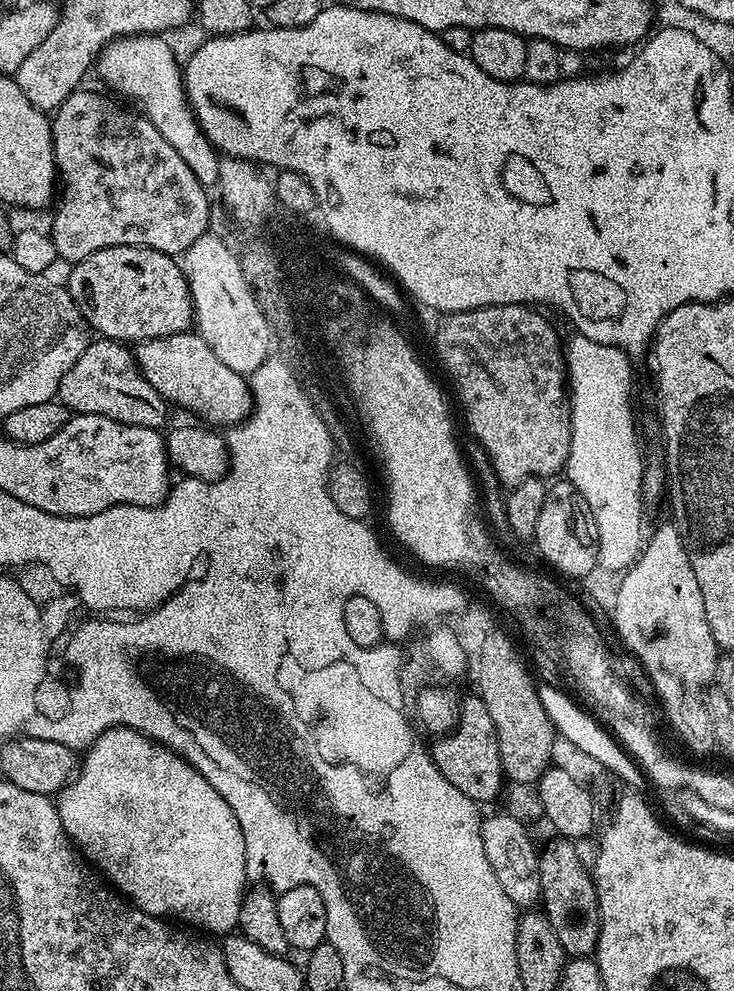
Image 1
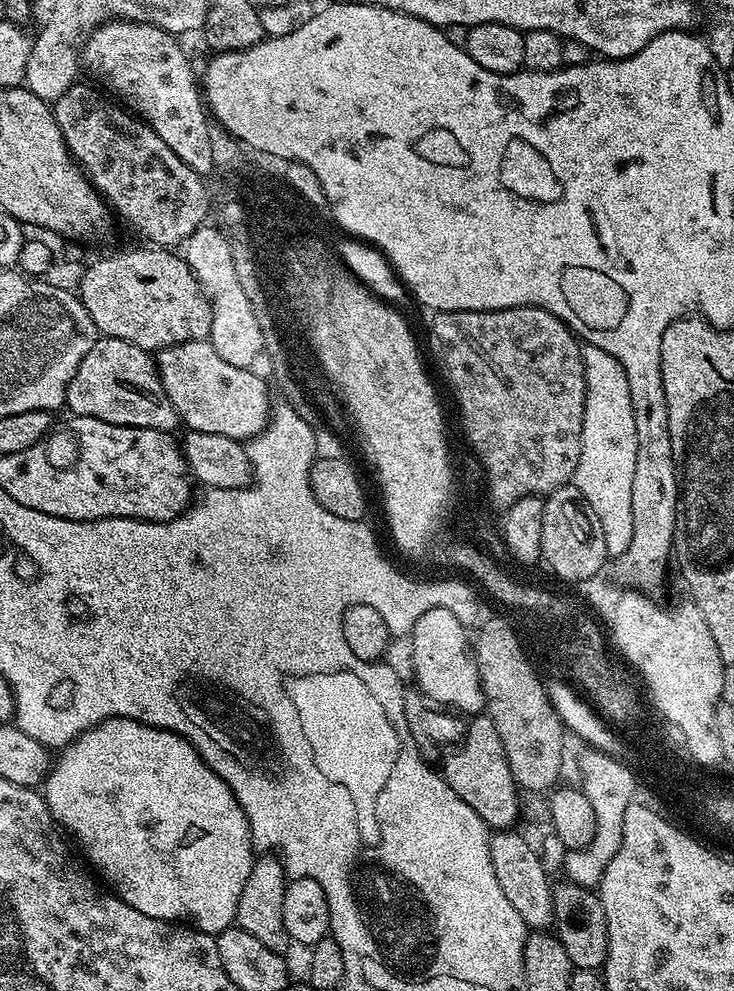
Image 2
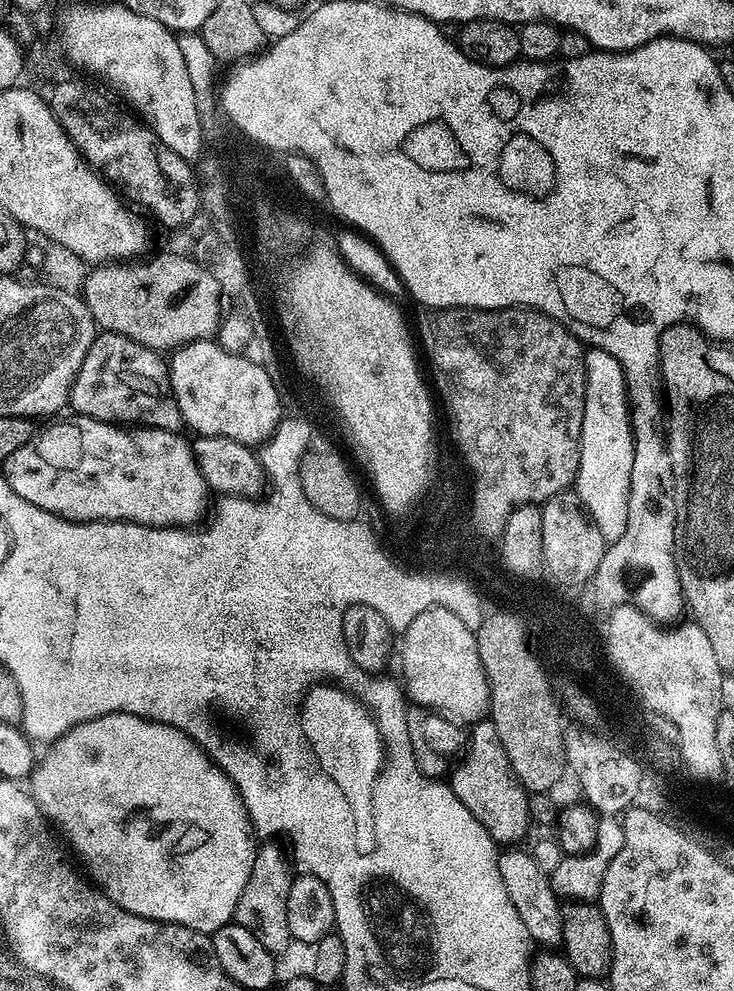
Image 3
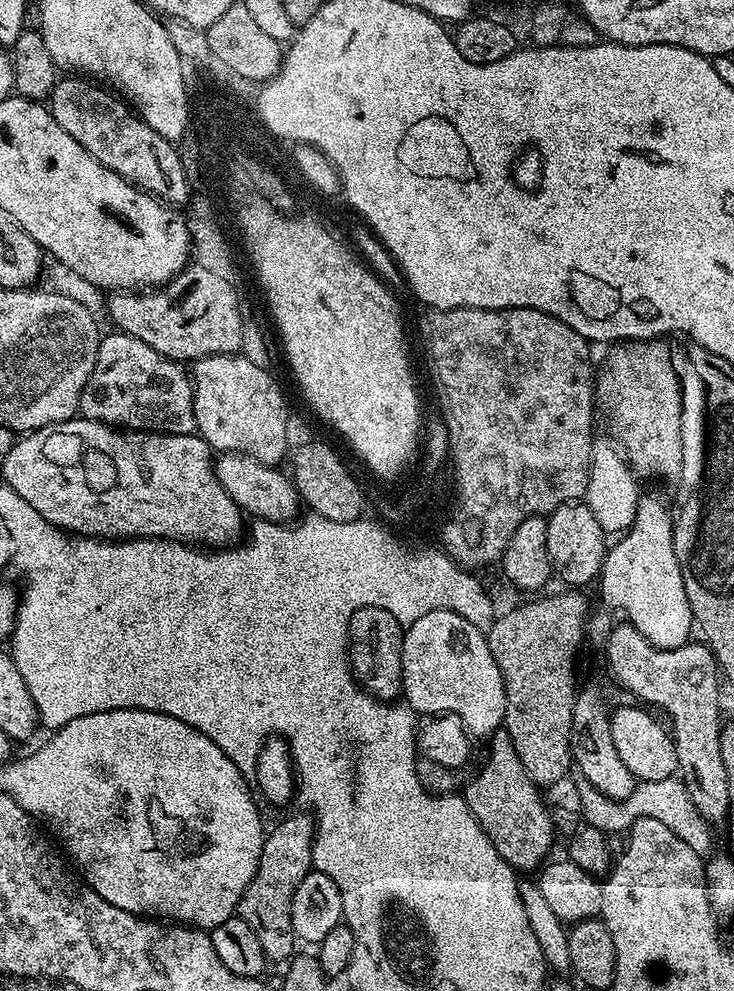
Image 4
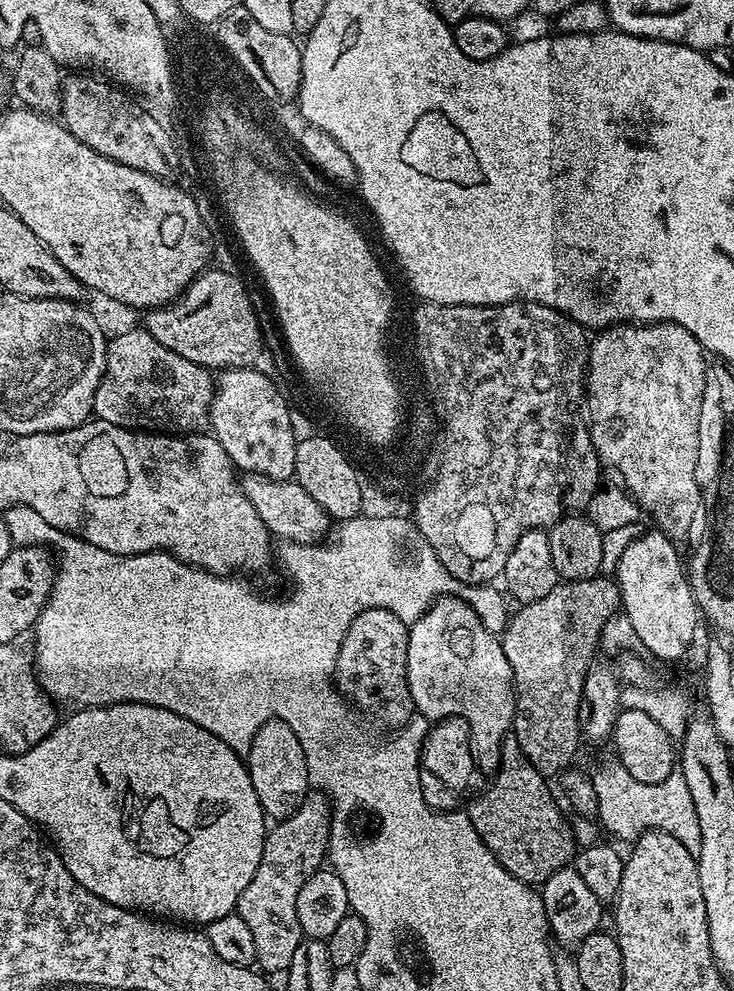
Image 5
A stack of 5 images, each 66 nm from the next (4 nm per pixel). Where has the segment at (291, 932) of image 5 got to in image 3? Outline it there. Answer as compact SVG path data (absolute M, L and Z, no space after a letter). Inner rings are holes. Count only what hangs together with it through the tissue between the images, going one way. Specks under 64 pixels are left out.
M264 842L257 847L254 866L250 866L250 878L246 878L246 886L238 897L235 923L246 926L262 946L273 954L281 954L293 943L290 934L290 922L286 918L286 898L290 898L290 886L294 879L294 868L284 857L282 849L276 842Z

